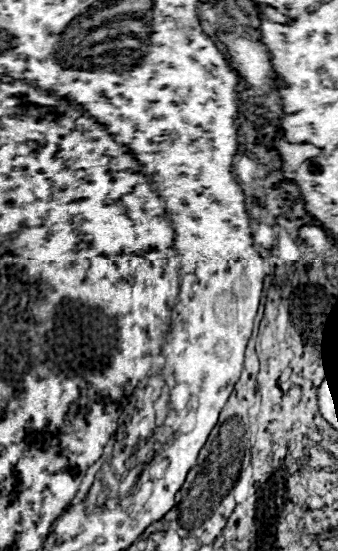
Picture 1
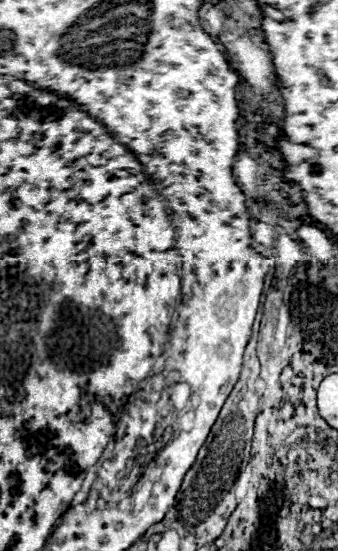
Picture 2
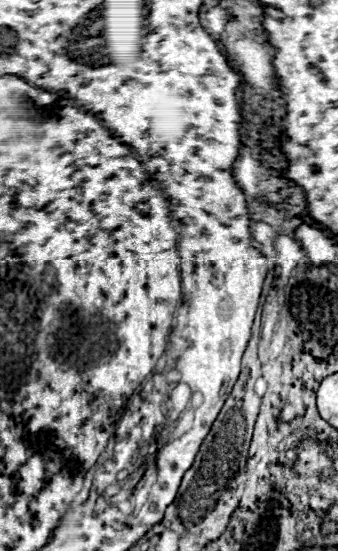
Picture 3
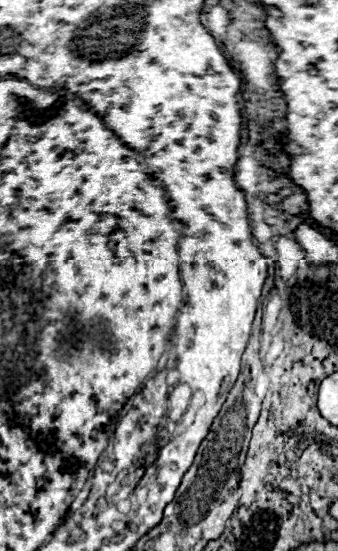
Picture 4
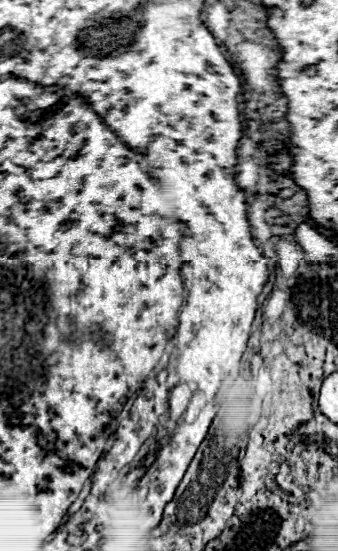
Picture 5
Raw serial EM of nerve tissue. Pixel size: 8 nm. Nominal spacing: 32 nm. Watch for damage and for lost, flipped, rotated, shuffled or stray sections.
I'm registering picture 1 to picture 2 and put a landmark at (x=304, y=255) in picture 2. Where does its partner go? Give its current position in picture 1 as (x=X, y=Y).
(x=304, y=255)

